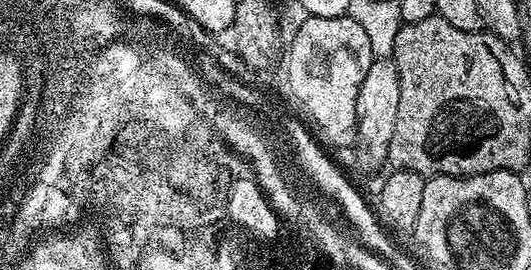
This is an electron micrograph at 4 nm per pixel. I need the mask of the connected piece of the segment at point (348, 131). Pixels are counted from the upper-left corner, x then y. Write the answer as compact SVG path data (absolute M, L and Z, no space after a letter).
M348 16L303 19L290 38L290 51L286 54L284 78L289 93L294 93L299 108L306 113L305 121L327 147L353 147L358 136L356 96L372 61L372 43L364 28Z

